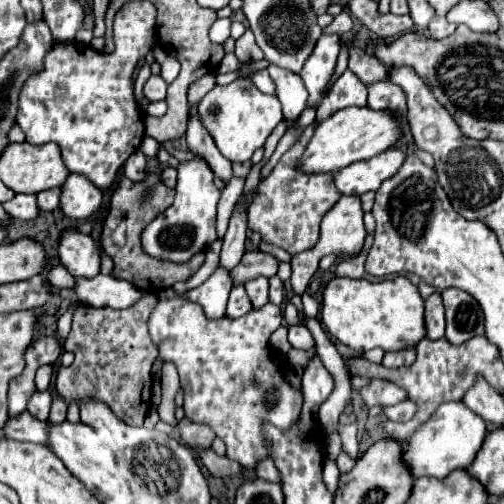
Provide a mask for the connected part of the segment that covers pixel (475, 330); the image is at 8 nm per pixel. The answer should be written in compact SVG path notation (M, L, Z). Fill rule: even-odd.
M447 288L441 292L443 304L445 304L445 338L451 344L463 344L475 336L485 334L483 324L483 312L479 304L463 290Z

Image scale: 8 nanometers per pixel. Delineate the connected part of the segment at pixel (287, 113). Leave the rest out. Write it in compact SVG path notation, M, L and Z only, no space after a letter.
M269 64L267 70L277 86L277 98L283 106L285 120L295 120L305 110L305 104L307 104L307 90L303 88L299 74L277 68L275 64Z

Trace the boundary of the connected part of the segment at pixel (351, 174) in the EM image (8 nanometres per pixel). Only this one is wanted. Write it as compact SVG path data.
M389 148L387 152L381 152L369 160L363 160L359 164L351 164L343 168L339 174L335 174L335 186L341 194L365 194L365 192L377 192L379 186L395 176L403 162L407 160L407 154L397 148Z

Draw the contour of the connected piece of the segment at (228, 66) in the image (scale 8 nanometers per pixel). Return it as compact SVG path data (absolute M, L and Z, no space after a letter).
M225 54L225 58L221 60L221 64L219 64L219 68L217 68L217 72L221 72L221 74L225 74L225 72L233 72L233 70L237 70L239 68L239 60L237 60L237 56L235 54Z

